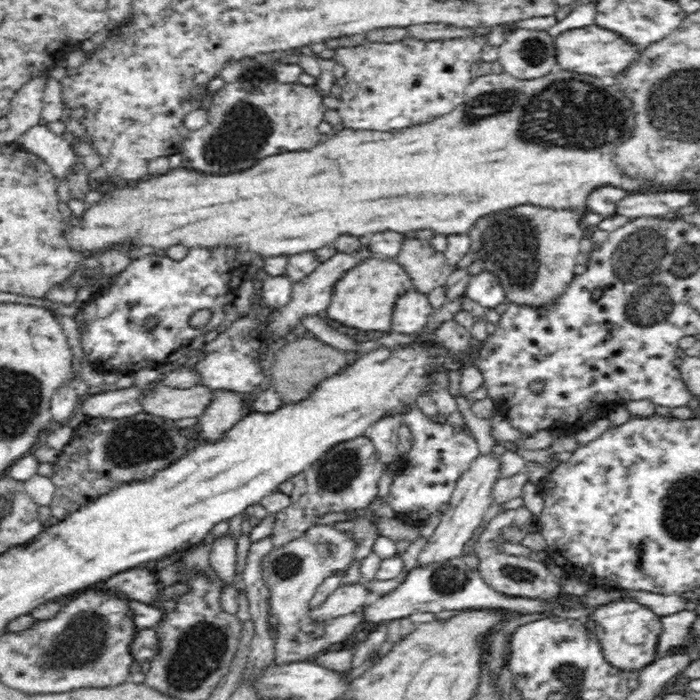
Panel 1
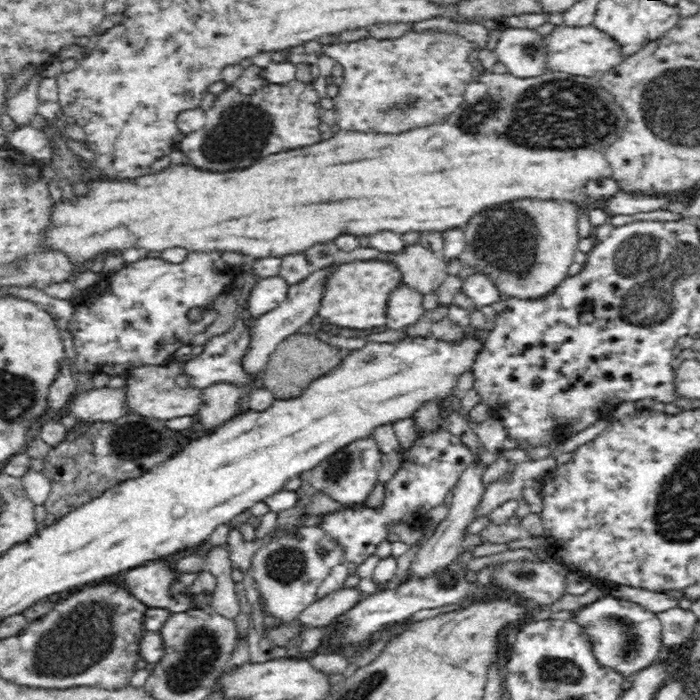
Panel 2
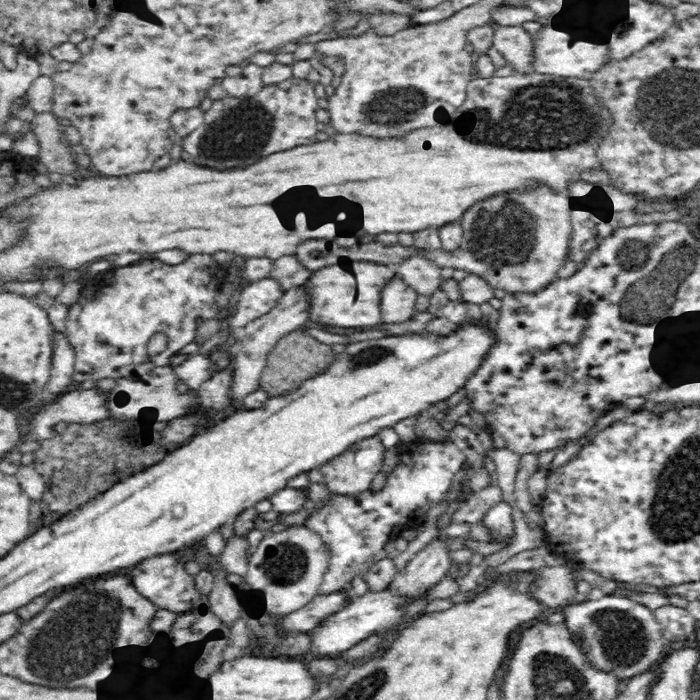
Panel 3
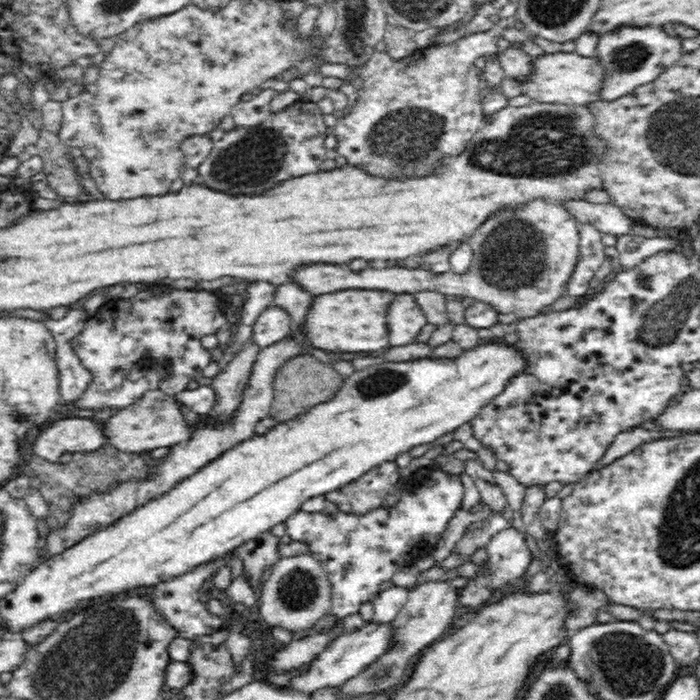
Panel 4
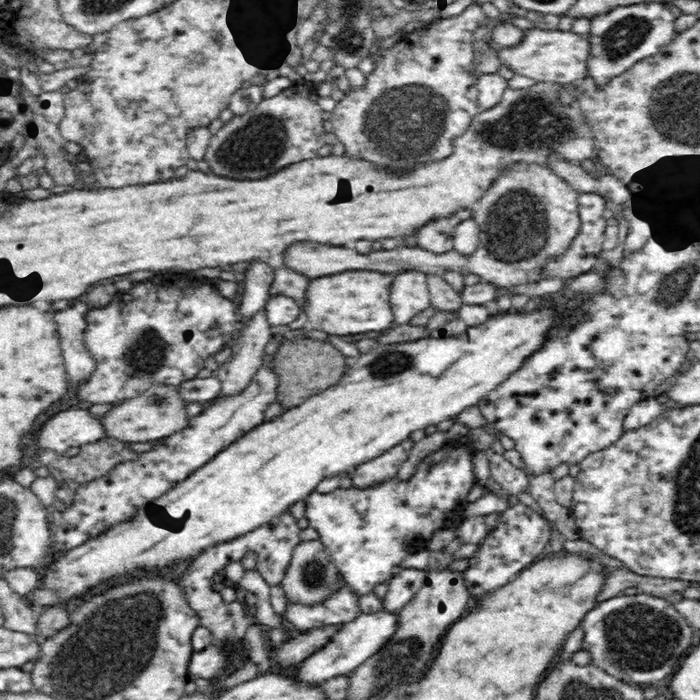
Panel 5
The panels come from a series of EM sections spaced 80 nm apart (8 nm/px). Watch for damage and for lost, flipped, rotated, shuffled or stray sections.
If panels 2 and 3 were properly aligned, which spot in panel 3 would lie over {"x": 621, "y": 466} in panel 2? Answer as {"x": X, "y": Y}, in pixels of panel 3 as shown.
{"x": 621, "y": 466}

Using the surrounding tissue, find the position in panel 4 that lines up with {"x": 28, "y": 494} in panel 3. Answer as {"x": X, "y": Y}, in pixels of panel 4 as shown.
{"x": 40, "y": 521}

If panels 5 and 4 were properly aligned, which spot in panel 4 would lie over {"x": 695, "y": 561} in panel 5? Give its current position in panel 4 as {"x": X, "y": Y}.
{"x": 678, "y": 589}

